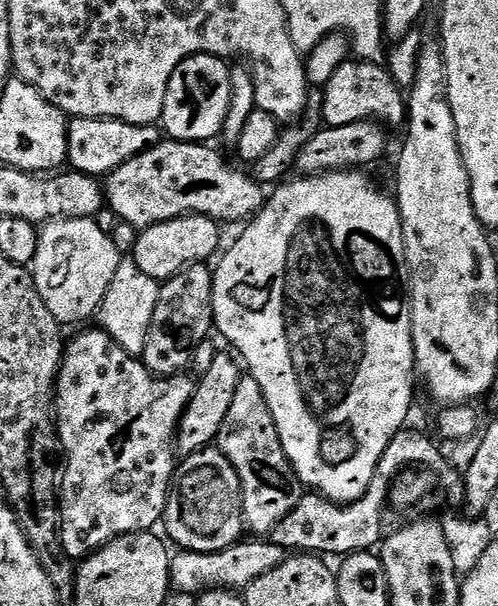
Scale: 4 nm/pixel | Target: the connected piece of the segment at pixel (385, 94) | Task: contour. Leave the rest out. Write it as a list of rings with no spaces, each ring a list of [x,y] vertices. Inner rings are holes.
[[[348,60],[342,63],[322,87],[323,122],[328,127],[350,125],[351,122],[375,119],[386,127],[401,127],[407,120],[407,102],[386,67],[374,61]]]

